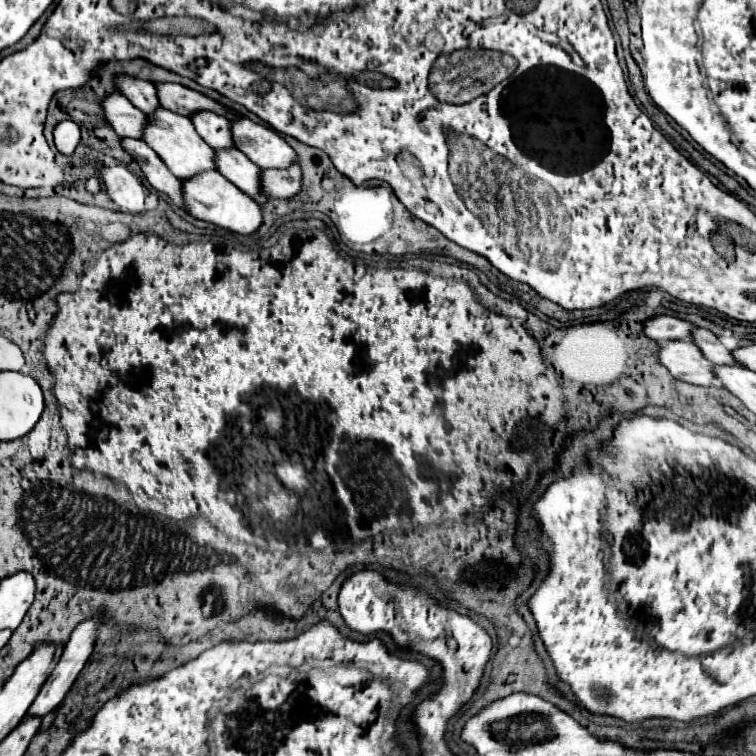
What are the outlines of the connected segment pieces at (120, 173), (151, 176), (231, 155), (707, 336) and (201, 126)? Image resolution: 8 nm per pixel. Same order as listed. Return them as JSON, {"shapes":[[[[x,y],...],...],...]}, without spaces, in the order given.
{"shapes":[[[[98,166],[108,198],[124,212],[144,212],[144,188],[140,180],[124,166]]],[[[122,138],[120,142],[122,142],[122,148],[138,162],[150,186],[168,194],[174,200],[174,204],[182,208],[182,198],[178,198],[178,178],[174,178],[174,174],[166,170],[166,164],[158,158],[158,154],[154,154],[150,146],[146,146],[142,140],[136,140],[136,138]]],[[[214,150],[214,166],[216,170],[228,178],[242,192],[252,196],[258,204],[268,202],[270,198],[258,198],[258,166],[250,162],[238,150]]],[[[694,328],[692,342],[700,348],[704,358],[708,358],[712,364],[734,364],[734,358],[730,360],[730,350],[726,350],[712,332],[704,328]]],[[[198,110],[190,116],[196,132],[204,138],[212,148],[234,148],[230,142],[230,124],[222,114],[214,114],[208,110]]]]}

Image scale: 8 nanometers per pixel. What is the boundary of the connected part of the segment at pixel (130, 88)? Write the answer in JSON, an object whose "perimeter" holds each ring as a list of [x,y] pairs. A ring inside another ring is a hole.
{"perimeter":[[[116,74],[114,84],[116,84],[118,92],[122,92],[144,114],[152,114],[154,106],[158,106],[158,98],[156,98],[156,90],[154,90],[152,82],[140,80],[140,78],[134,78],[128,74]]]}

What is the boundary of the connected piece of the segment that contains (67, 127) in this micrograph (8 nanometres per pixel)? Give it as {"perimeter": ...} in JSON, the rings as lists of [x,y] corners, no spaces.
{"perimeter":[[[62,120],[54,126],[54,144],[62,154],[72,154],[80,144],[80,126],[74,120]]]}

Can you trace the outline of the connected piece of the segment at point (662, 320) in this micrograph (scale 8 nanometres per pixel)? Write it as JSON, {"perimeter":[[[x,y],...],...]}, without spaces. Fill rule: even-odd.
{"perimeter":[[[652,316],[642,322],[642,332],[654,342],[668,342],[670,338],[690,340],[690,330],[694,324],[674,318],[674,316]]]}

